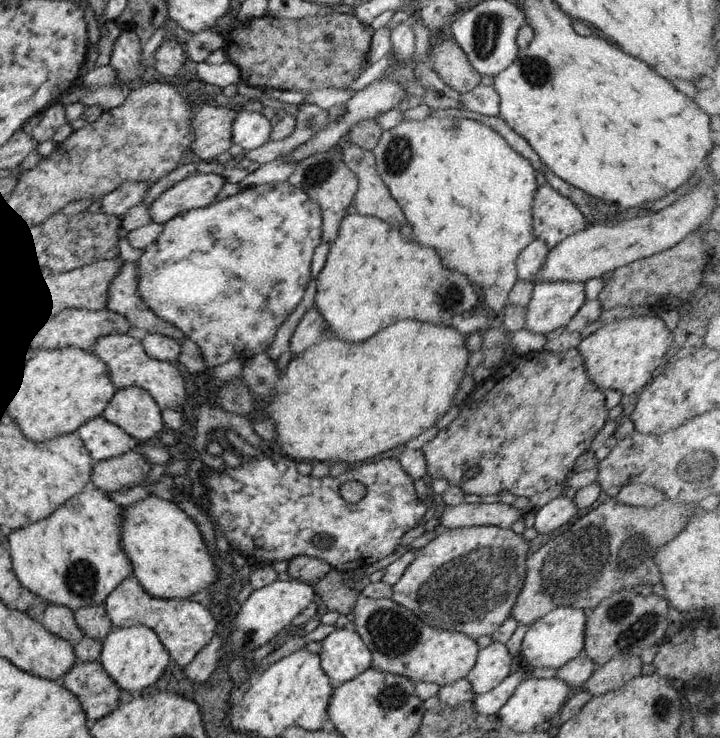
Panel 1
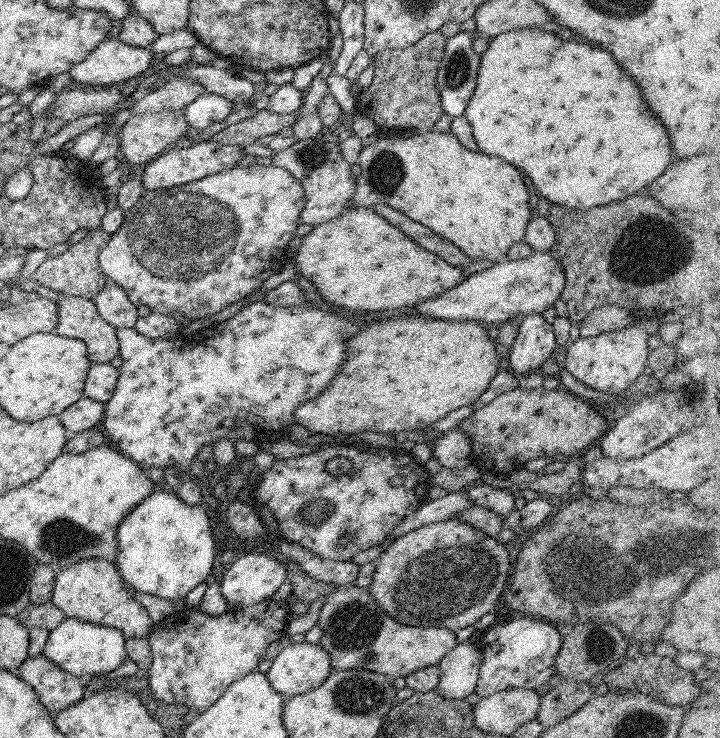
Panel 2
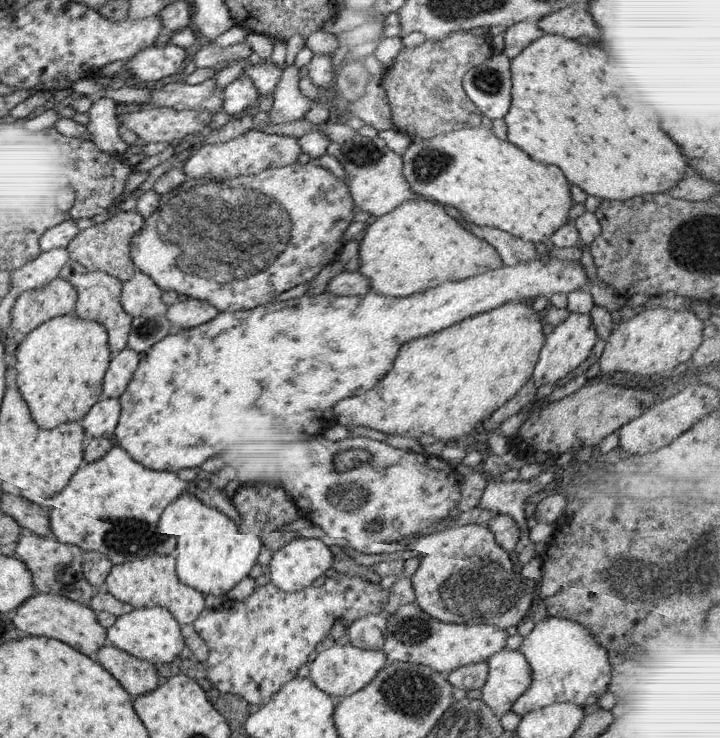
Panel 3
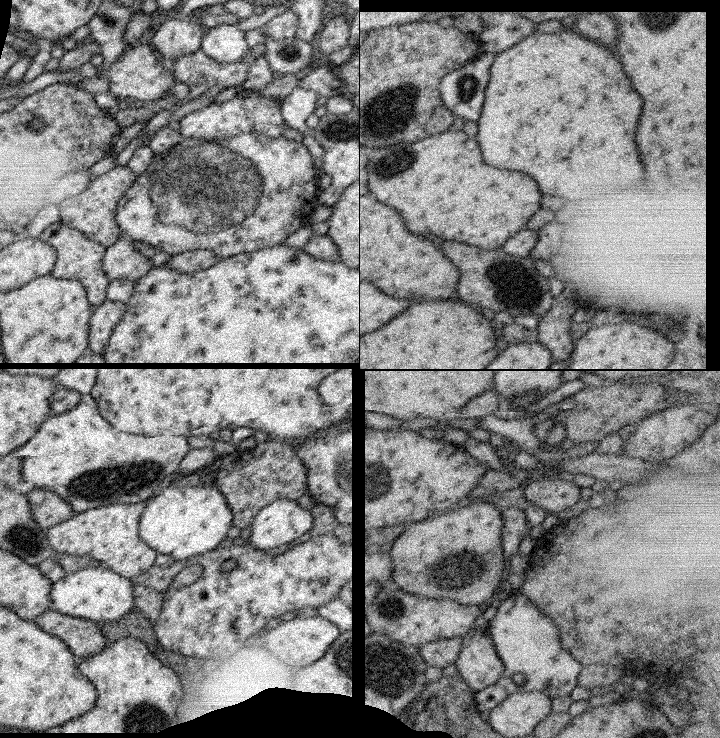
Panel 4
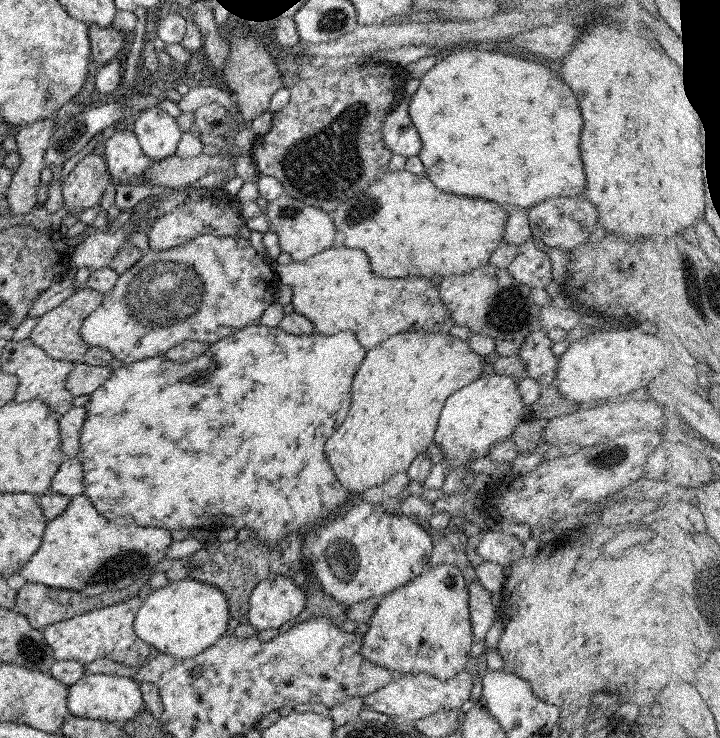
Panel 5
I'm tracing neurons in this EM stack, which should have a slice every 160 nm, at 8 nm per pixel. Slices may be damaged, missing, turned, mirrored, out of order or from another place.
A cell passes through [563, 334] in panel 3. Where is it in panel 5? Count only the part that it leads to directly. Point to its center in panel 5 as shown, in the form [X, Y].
[479, 414]

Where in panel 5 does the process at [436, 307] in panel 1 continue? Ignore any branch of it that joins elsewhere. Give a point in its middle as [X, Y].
[333, 288]

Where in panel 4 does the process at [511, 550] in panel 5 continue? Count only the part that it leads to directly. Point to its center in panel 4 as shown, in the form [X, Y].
[552, 495]

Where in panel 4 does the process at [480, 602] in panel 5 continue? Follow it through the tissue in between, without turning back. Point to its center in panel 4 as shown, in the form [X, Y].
[516, 526]

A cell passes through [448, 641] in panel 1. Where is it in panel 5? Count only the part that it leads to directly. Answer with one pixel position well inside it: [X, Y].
[412, 698]

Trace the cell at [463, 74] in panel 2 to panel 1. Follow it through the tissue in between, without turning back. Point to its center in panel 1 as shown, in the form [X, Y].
[487, 34]

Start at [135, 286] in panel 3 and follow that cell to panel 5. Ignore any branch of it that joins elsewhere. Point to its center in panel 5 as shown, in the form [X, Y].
[82, 380]

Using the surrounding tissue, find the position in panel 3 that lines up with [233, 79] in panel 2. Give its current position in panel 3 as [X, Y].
[260, 70]

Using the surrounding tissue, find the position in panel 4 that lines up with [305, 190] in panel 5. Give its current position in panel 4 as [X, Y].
[368, 134]

